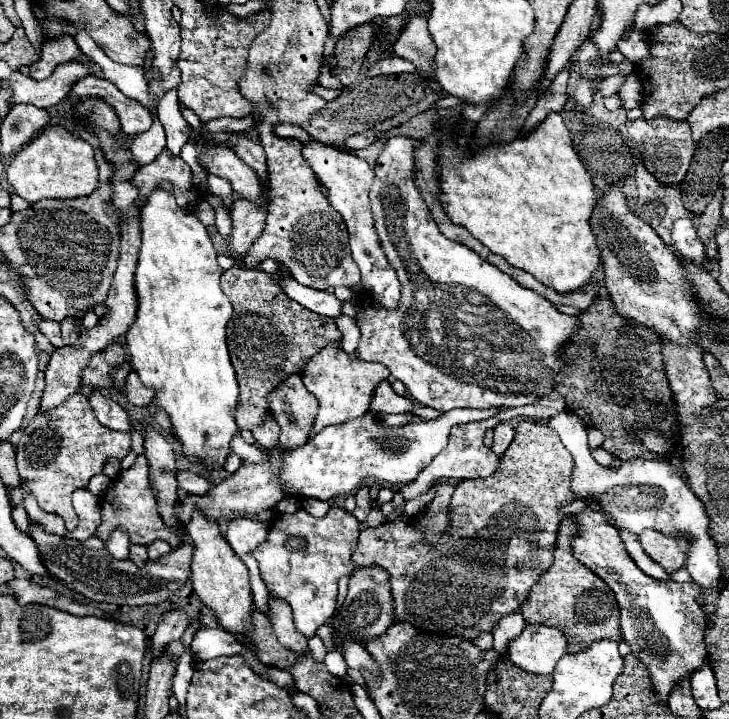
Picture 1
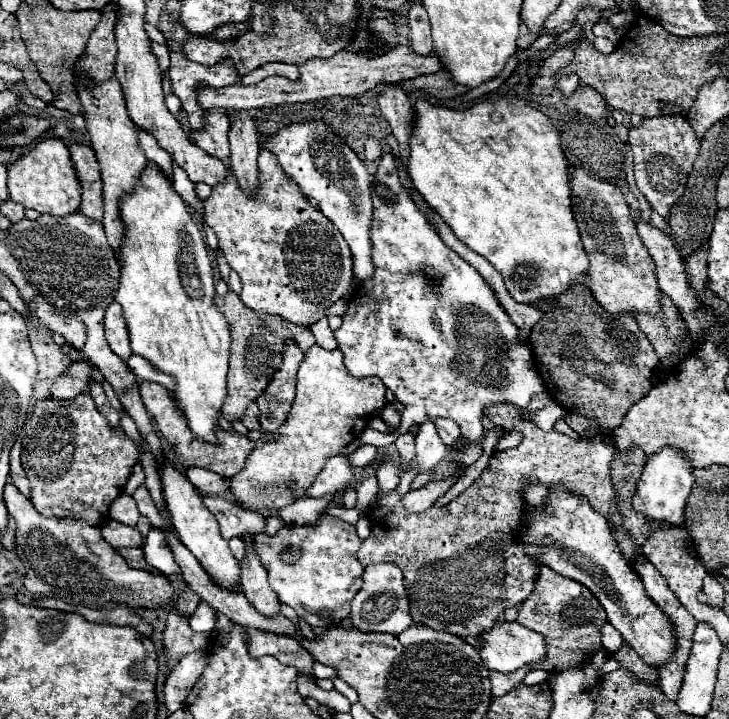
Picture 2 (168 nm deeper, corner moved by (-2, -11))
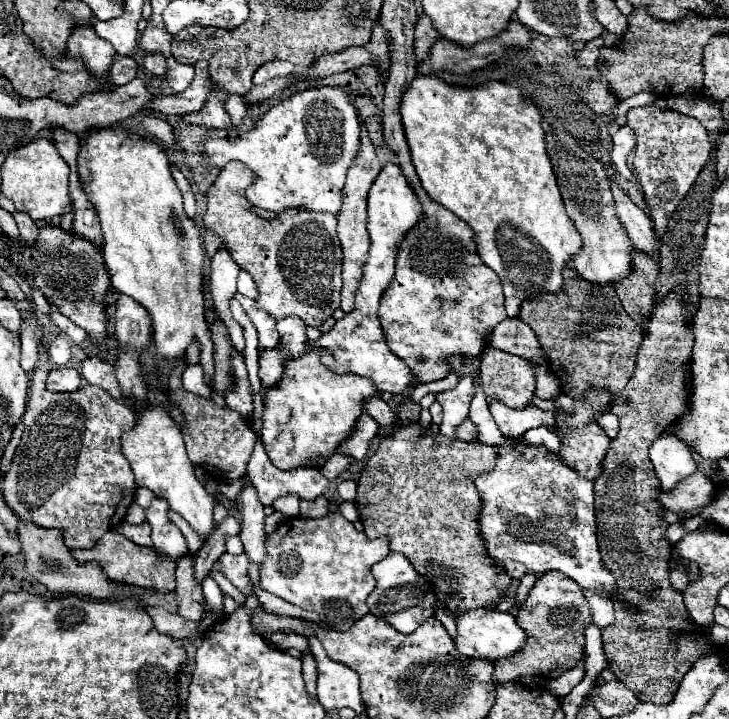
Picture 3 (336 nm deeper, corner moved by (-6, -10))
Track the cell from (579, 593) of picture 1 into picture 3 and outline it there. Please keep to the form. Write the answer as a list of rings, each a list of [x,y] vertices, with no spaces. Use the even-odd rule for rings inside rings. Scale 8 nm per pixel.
[[[549,570],[541,578],[537,578],[525,602],[517,608],[515,620],[525,630],[527,642],[511,658],[501,658],[493,662],[497,682],[515,682],[519,676],[541,676],[551,680],[577,666],[585,646],[583,628],[591,622],[591,612],[583,590],[579,586],[571,586],[565,574]]]

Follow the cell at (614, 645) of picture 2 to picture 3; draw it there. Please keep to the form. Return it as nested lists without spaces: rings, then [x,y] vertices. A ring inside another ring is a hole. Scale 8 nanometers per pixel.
[[[585,590],[585,598],[587,598],[587,602],[589,602],[593,622],[595,622],[599,628],[607,628],[609,624],[613,624],[613,602],[611,602],[609,598],[601,596],[601,594],[595,592],[595,590]]]

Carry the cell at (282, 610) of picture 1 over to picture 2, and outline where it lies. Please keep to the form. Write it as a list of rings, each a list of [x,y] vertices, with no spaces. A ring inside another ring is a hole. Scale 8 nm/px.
[[[247,545],[247,551],[249,555],[241,561],[241,591],[263,617],[279,617],[281,601],[267,581],[267,571],[251,545]]]

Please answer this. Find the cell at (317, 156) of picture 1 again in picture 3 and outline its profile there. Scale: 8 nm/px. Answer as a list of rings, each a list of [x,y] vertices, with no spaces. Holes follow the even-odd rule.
[[[315,86],[277,102],[253,130],[235,140],[209,138],[205,154],[217,170],[223,170],[231,160],[239,160],[255,174],[255,182],[243,194],[257,208],[275,214],[287,208],[337,214],[345,174],[349,162],[357,156],[357,146],[359,122],[349,96],[335,86]]]

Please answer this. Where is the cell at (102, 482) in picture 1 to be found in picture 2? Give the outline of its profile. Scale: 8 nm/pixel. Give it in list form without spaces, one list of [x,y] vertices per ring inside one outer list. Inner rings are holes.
[[[121,493],[117,495],[113,501],[111,501],[111,509],[109,509],[109,517],[111,519],[117,519],[121,523],[127,523],[129,526],[135,526],[137,519],[139,519],[139,509],[135,505],[135,499],[127,493]]]

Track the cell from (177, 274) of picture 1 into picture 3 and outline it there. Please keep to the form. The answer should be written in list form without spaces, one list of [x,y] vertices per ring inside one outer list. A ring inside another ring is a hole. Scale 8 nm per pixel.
[[[89,128],[77,156],[77,172],[83,190],[99,216],[103,234],[103,258],[113,288],[147,308],[153,318],[151,328],[157,352],[167,360],[181,358],[187,346],[197,340],[201,344],[201,366],[205,370],[205,382],[209,384],[213,378],[213,342],[203,316],[205,308],[201,282],[205,248],[199,228],[183,212],[183,198],[171,176],[165,150],[157,142],[149,142],[135,132],[121,128]]]

